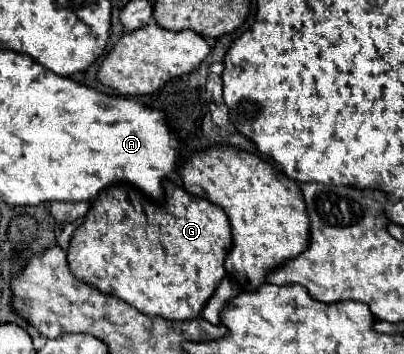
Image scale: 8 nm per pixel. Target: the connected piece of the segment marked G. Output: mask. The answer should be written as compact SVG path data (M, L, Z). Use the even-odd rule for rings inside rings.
M173 180L163 182L163 192L165 198L155 202L127 182L101 190L89 208L85 222L71 238L67 262L79 280L99 288L103 294L129 302L143 314L161 316L165 320L193 320L225 276L223 262L231 250L231 226L219 206L189 194Z

